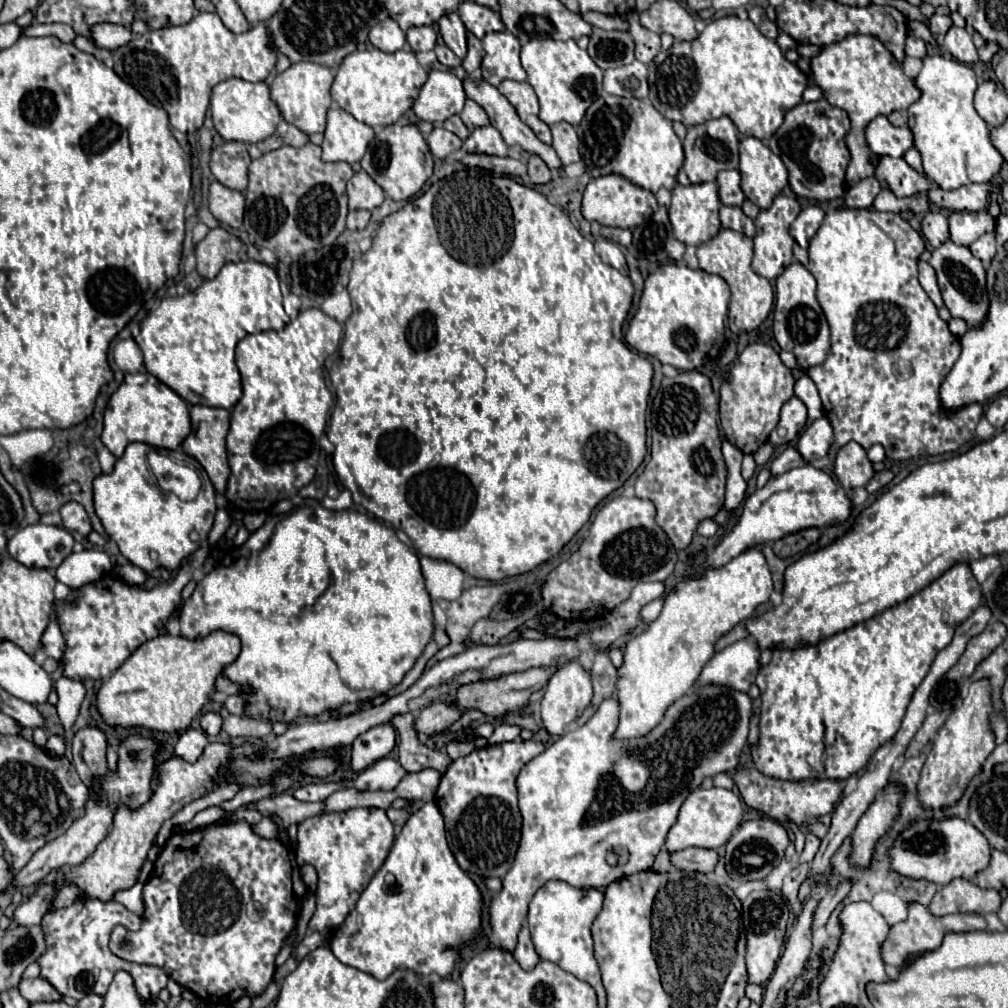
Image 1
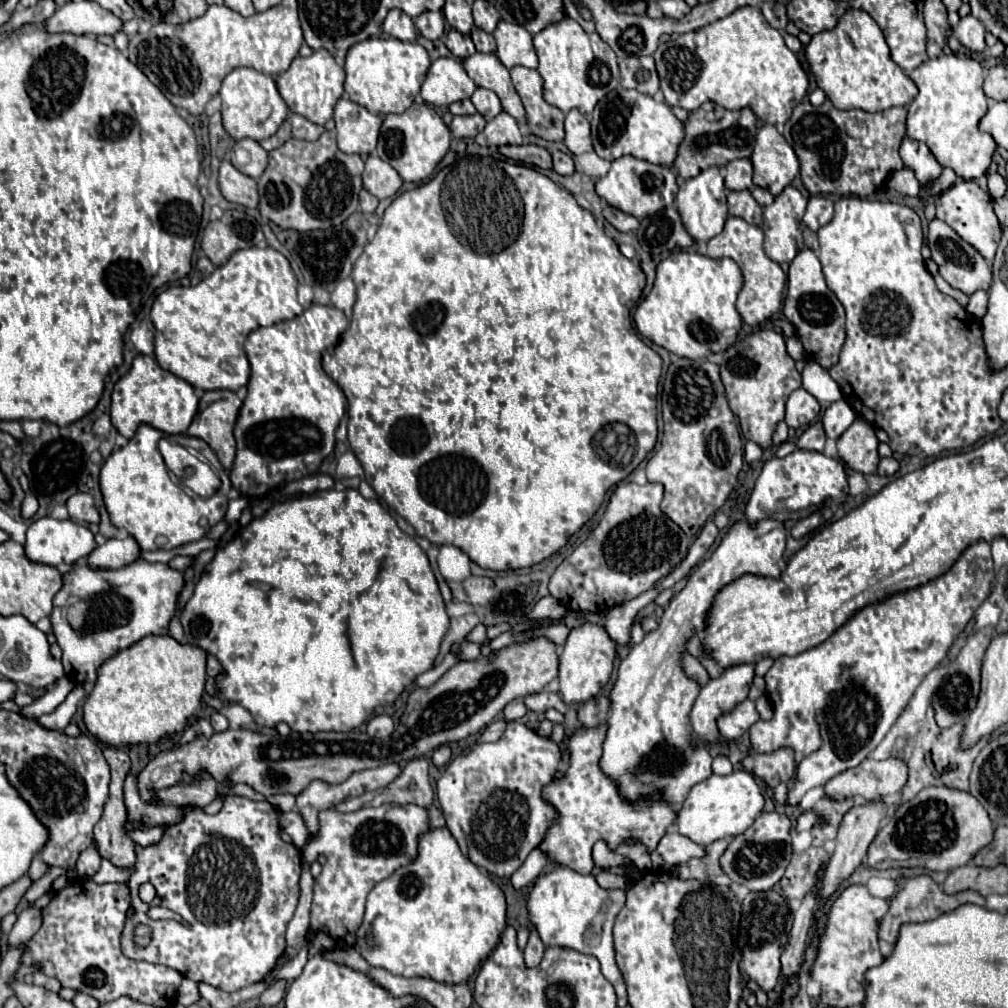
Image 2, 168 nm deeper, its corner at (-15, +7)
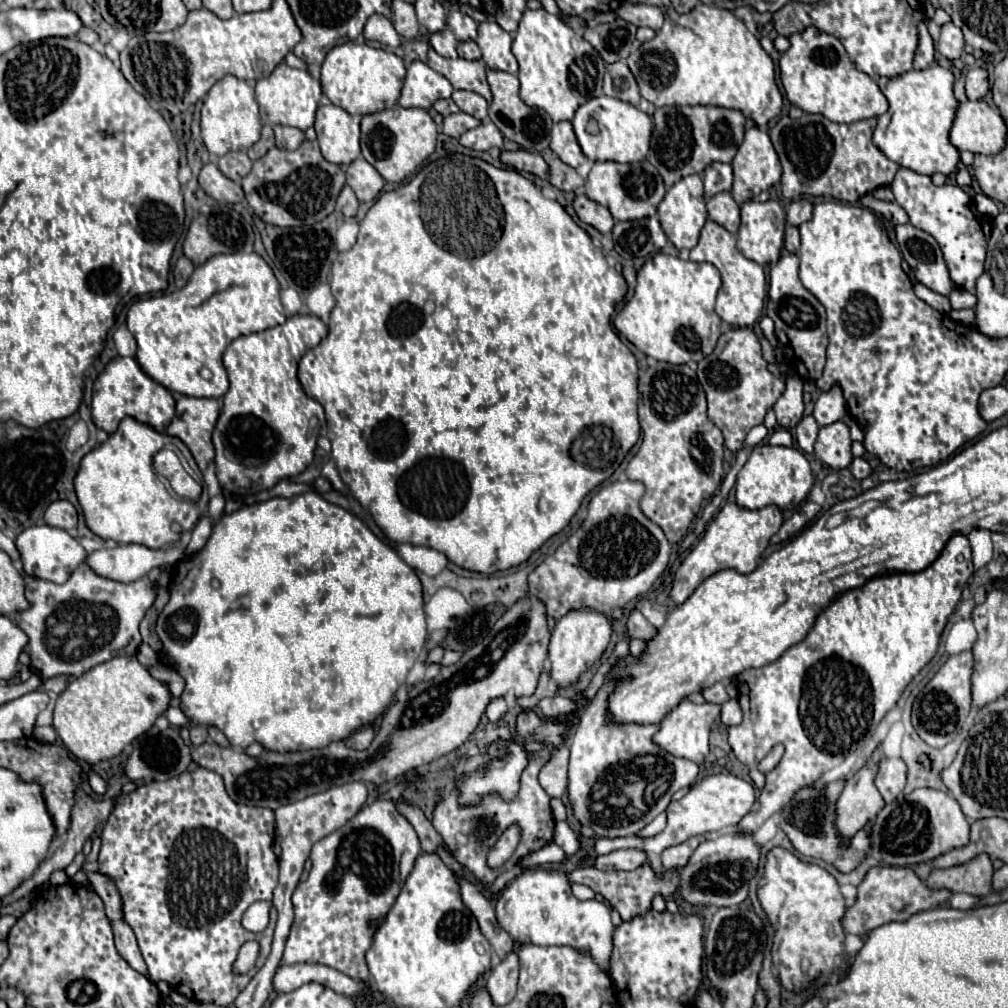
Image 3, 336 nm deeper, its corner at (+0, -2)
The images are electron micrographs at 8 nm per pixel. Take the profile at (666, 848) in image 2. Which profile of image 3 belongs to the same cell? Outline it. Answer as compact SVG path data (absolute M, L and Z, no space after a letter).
M614 850L604 856L596 856L594 866L598 870L634 870L646 862L646 854L640 850Z

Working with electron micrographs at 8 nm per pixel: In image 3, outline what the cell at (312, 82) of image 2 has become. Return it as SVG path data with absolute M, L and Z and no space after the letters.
M280 62L268 78L260 78L256 82L256 102L260 106L260 116L264 122L294 126L306 130L314 124L314 114L318 108L318 100L322 96L320 82L310 76L306 70L290 68L286 62Z

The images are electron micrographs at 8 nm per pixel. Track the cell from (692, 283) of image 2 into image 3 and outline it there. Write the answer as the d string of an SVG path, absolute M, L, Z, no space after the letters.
M656 252L638 270L638 284L636 284L634 296L618 312L618 316L614 318L614 326L628 342L632 342L646 356L652 356L656 360L670 362L670 364L698 362L714 350L722 334L720 332L722 320L714 312L718 290L720 290L720 272L710 262L690 262L690 260L684 262L678 256Z

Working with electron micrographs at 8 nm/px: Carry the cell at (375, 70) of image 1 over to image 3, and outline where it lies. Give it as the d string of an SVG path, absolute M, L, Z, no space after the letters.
M346 42L334 46L322 62L322 92L332 104L344 108L348 114L374 114L384 108L392 108L400 96L406 78L404 62L390 50L372 48L368 44Z

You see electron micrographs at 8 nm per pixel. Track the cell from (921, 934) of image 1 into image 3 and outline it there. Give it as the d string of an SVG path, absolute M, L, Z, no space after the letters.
M874 866L866 872L864 880L858 884L858 896L852 906L846 908L842 916L842 926L850 934L866 936L870 930L892 922L892 920L908 920L912 914L920 910L928 910L932 904L946 902L950 898L948 890L932 890L928 888L912 868L894 868L894 866Z

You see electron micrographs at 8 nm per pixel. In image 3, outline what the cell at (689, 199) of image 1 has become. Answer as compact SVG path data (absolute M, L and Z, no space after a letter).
M698 174L684 176L680 182L676 182L672 188L668 188L666 196L662 198L658 206L658 218L668 234L668 240L678 248L694 248L700 238L700 230L706 222L706 200L704 200L704 188L702 188L702 178Z

